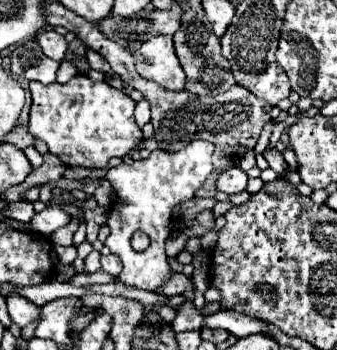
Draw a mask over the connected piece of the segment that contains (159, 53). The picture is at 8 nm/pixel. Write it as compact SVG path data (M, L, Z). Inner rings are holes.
M153 36L133 54L135 70L167 90L183 90L185 72L177 60L171 36Z

